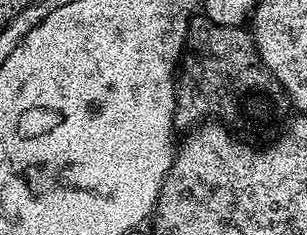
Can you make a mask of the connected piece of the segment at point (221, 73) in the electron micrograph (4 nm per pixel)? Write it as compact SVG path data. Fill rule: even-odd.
M203 17L189 19L176 86L177 128L192 129L216 120L232 125L239 115L244 119L268 119L282 114L287 107L288 94L266 69L251 30L218 25Z

